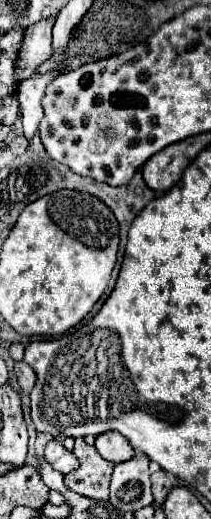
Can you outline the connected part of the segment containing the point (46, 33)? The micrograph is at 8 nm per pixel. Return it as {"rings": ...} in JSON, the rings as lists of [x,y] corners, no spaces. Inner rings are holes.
{"rings":[[[45,18],[25,30],[25,38],[19,54],[19,68],[17,68],[21,80],[29,78],[35,72],[37,64],[43,64],[49,58],[49,52],[53,50],[51,48],[53,24],[55,24],[53,18]]]}

